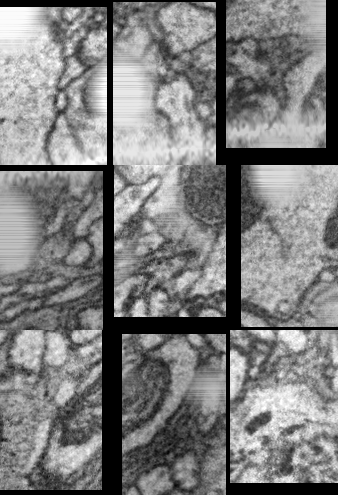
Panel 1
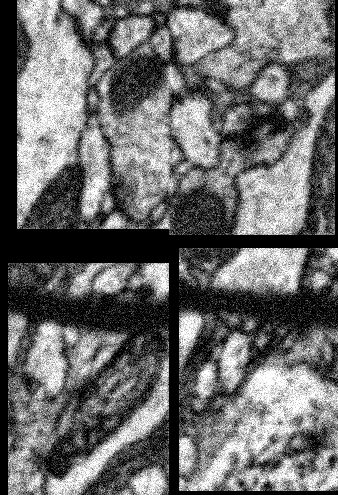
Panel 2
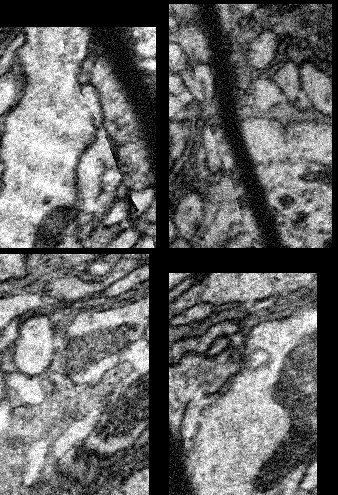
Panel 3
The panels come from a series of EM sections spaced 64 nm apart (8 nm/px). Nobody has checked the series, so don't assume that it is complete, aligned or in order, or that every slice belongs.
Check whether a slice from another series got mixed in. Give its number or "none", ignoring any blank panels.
none

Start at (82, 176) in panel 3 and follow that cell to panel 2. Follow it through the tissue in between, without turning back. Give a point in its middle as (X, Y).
(96, 174)

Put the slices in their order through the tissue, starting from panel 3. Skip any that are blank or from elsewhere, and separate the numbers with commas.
3, 1, 2

